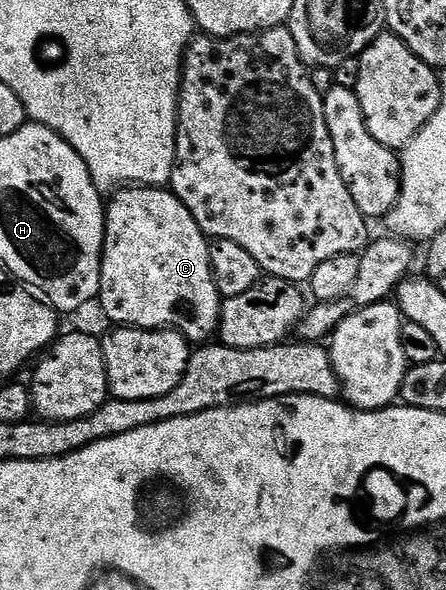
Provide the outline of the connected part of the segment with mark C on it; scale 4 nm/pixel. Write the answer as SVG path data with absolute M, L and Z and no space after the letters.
M125 186L119 189L111 199L107 201L104 217L104 257L102 258L102 270L100 271L100 295L98 297L98 305L100 304L101 310L113 320L111 323L116 326L171 328L180 332L189 342L211 341L217 335L220 326L222 297L216 285L216 280L212 276L210 254L208 253L209 237L204 235L204 231L200 229L198 222L190 214L190 210L186 210L184 203L164 186Z

